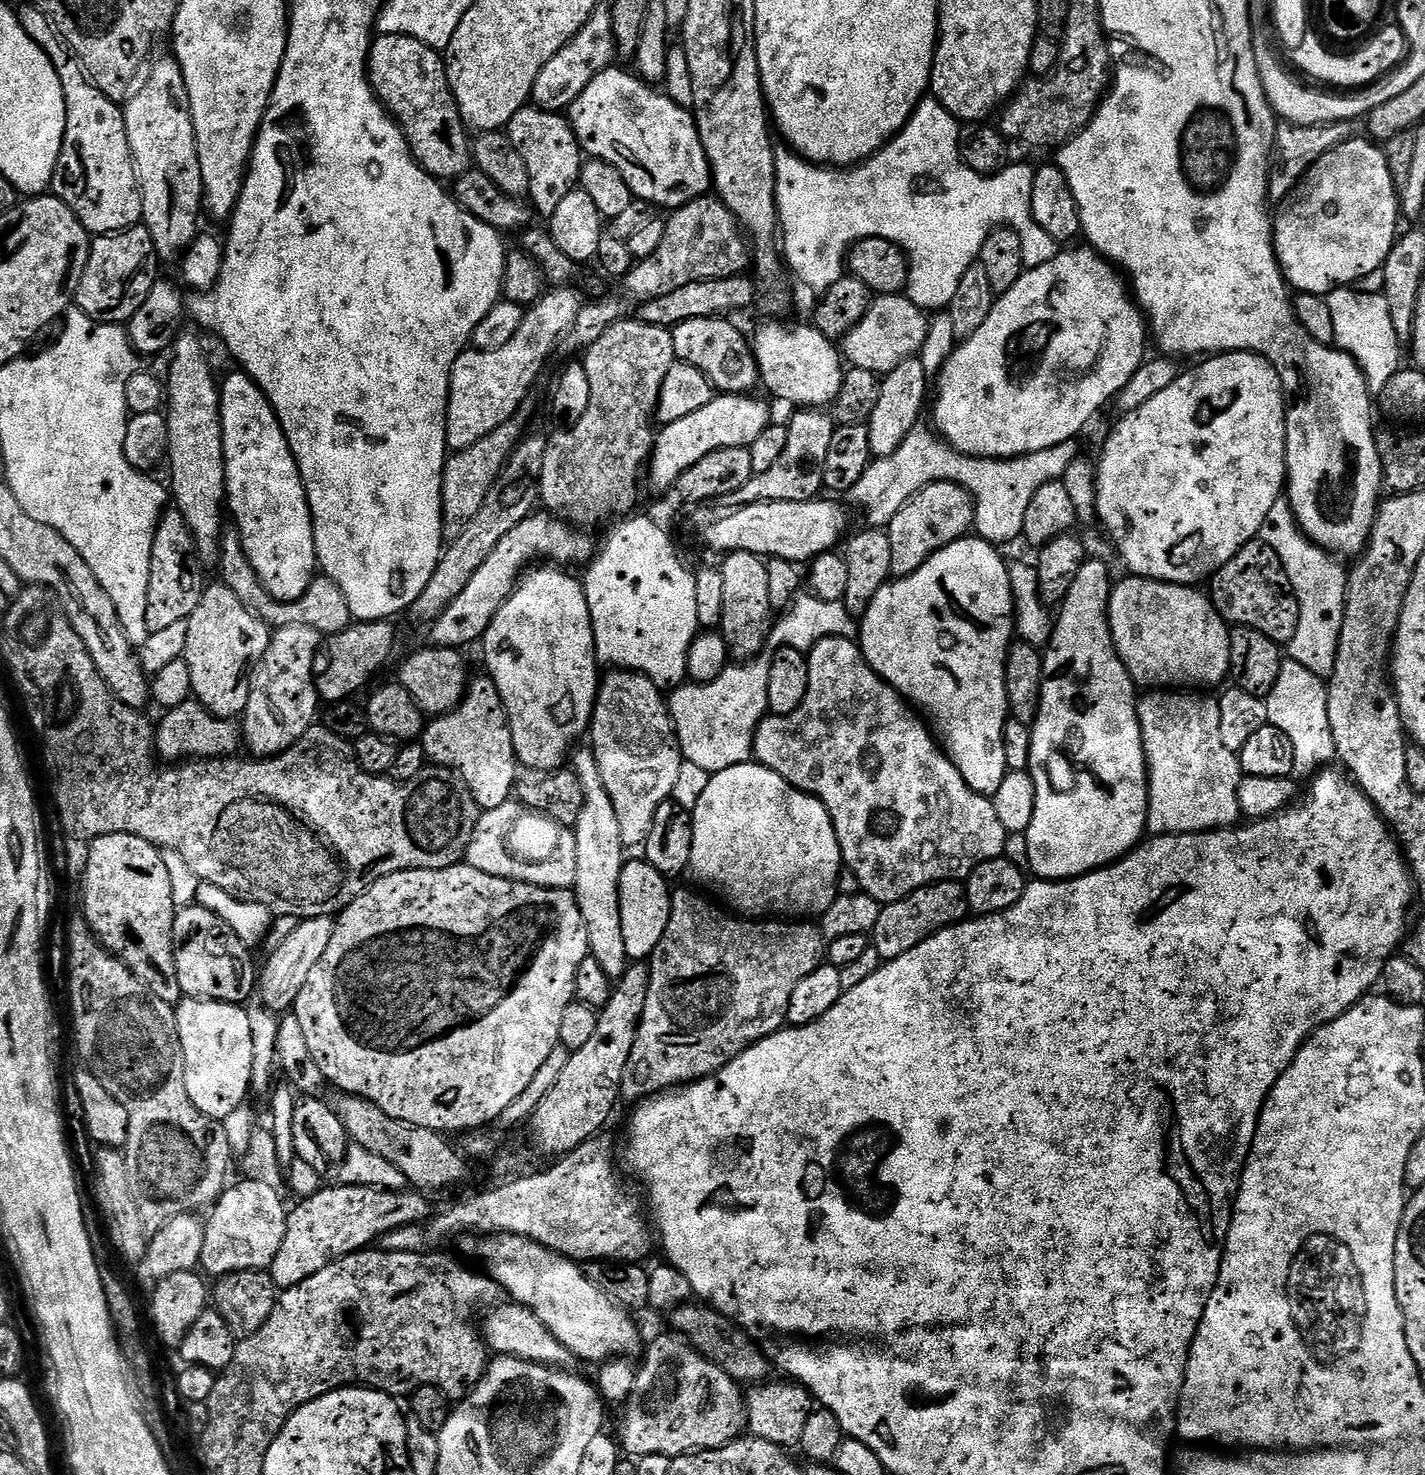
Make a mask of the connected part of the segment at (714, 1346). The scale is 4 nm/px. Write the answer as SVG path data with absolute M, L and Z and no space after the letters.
M685 1302L679 1308L672 1309L670 1319L677 1333L697 1348L714 1366L718 1366L730 1378L741 1386L755 1386L767 1381L770 1361L764 1355L764 1349L751 1340L730 1318L726 1318L711 1306L701 1306L696 1302Z

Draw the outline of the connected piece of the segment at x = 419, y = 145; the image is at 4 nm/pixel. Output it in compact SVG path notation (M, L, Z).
M411 34L377 35L373 39L368 58L368 79L372 81L372 89L376 91L377 100L383 104L388 115L403 128L404 137L412 151L412 159L416 163L422 165L429 174L441 182L454 182L459 176L469 172L474 164L474 144L448 85L443 55L437 49L418 42Z

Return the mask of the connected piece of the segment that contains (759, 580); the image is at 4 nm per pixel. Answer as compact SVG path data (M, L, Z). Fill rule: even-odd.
M729 552L719 565L722 574L722 618L719 635L723 636L733 661L753 660L761 655L769 643L774 627L774 611L769 597L769 575L766 563L761 557L745 552Z

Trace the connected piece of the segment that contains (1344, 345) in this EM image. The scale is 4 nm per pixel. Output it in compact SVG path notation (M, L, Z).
M1345 286L1335 288L1329 292L1326 299L1330 308L1331 321L1334 322L1334 344L1347 356L1352 356L1354 362L1362 370L1364 381L1369 393L1379 394L1383 392L1386 382L1394 378L1394 374L1401 371L1400 344L1402 337L1394 330L1394 322L1390 318L1390 306L1386 306L1386 298L1379 292L1356 292L1355 287Z

